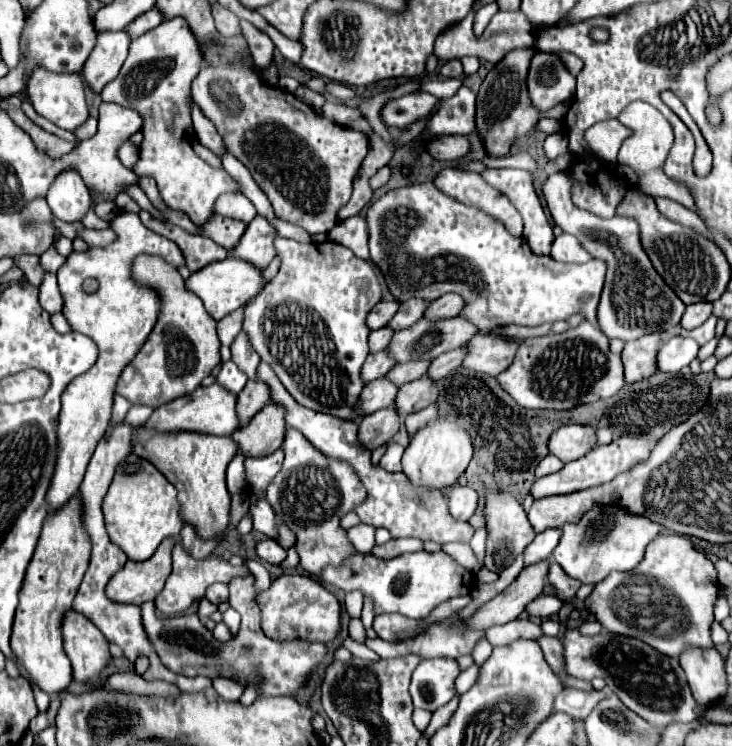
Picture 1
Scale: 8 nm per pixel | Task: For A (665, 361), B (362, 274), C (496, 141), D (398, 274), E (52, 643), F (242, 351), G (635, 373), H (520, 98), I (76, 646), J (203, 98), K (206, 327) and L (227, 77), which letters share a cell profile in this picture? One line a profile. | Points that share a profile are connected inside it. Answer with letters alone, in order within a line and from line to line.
A
B
C H
D
E
F
G
I
J L
K

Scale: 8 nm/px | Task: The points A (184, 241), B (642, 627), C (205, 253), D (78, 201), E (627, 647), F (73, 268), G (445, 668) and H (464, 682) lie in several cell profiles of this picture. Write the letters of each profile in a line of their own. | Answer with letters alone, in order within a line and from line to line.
A C
B
D
E
F
G
H

